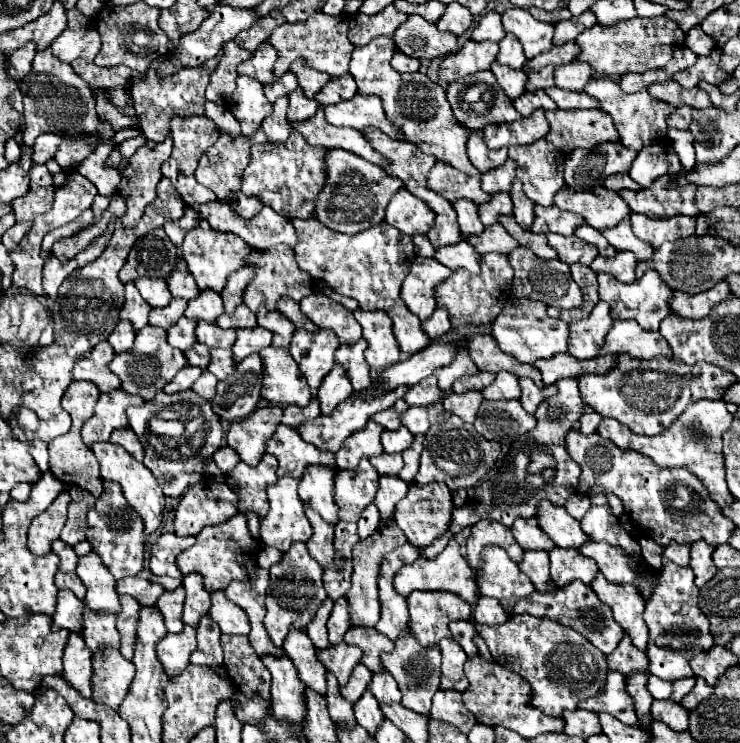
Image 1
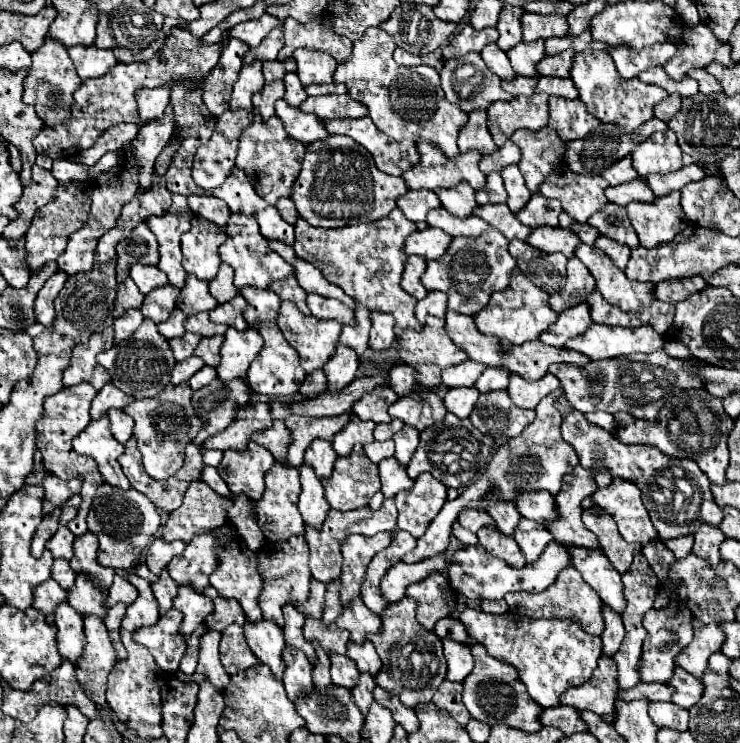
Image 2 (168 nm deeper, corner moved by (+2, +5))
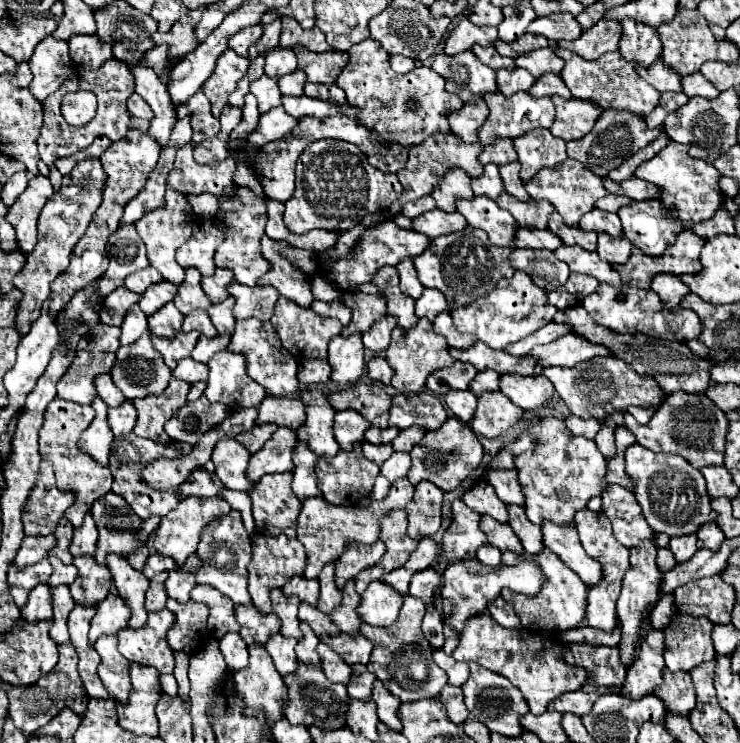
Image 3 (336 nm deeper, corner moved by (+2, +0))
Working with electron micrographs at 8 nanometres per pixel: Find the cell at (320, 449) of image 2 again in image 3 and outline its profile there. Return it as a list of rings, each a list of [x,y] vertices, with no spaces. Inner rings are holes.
[[[320,388],[298,390],[298,400],[302,400],[306,406],[306,422],[296,430],[298,438],[306,442],[316,456],[330,460],[340,450],[332,432],[336,410],[328,404]]]

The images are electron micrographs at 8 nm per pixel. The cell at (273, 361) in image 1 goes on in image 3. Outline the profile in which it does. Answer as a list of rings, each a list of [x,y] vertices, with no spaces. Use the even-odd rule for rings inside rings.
[[[256,318],[236,320],[236,330],[232,334],[228,350],[244,354],[248,376],[254,382],[258,382],[266,390],[266,394],[270,394],[270,396],[292,396],[294,392],[298,392],[298,388],[300,388],[300,382],[296,378],[298,364],[296,364],[294,356],[280,344],[280,338],[278,338],[278,334],[270,322],[262,322]]]

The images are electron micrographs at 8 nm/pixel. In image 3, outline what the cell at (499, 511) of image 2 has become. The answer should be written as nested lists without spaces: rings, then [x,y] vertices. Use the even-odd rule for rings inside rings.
[[[476,482],[470,488],[466,488],[460,500],[478,514],[490,514],[498,522],[508,522],[508,512],[504,502],[494,494],[494,488],[486,482]]]

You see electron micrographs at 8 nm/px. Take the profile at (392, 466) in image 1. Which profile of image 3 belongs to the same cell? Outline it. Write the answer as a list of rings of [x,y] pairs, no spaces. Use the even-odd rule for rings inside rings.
[[[364,442],[362,448],[364,448],[364,456],[366,456],[368,460],[376,462],[376,464],[382,464],[382,462],[388,460],[390,454],[394,452],[394,450],[392,450],[392,444],[378,444],[378,446],[374,446],[374,444],[370,444],[370,442]]]

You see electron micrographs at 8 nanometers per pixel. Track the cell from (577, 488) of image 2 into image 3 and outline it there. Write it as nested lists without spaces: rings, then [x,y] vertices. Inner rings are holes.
[[[534,418],[528,422],[526,430],[534,434],[536,448],[514,458],[526,498],[524,510],[534,524],[542,524],[542,520],[552,520],[556,524],[572,522],[574,514],[582,510],[590,498],[606,490],[606,460],[594,440],[570,434],[560,418]]]

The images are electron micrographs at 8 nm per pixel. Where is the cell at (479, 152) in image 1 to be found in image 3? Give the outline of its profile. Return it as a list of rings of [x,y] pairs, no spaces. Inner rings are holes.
[[[474,98],[470,102],[464,102],[462,110],[454,110],[454,114],[450,114],[450,128],[464,142],[476,142],[478,128],[486,118],[488,118],[486,102],[482,98]]]

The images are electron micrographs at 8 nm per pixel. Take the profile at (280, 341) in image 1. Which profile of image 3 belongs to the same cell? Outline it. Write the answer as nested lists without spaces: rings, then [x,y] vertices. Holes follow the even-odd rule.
[[[230,282],[228,292],[236,298],[234,318],[258,318],[262,322],[272,318],[274,304],[278,300],[278,290],[272,286],[242,286],[240,282]]]

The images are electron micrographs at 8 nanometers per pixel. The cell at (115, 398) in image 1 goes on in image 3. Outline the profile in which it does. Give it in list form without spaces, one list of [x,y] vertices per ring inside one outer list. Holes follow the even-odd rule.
[[[100,374],[100,378],[94,380],[94,384],[96,384],[96,390],[98,390],[98,396],[108,404],[108,408],[116,408],[126,400],[124,394],[114,386],[110,374]]]

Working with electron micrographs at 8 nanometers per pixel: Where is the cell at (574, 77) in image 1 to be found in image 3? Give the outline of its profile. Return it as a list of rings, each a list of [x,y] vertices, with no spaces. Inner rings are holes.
[[[550,48],[532,50],[530,54],[520,54],[516,60],[516,66],[526,68],[534,78],[540,78],[542,74],[560,74],[564,68],[564,60],[558,58]]]

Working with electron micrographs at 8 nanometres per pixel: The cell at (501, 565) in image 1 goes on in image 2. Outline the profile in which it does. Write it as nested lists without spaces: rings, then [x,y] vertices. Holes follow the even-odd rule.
[[[490,527],[480,529],[476,535],[478,535],[478,543],[480,543],[490,555],[494,555],[494,557],[506,561],[506,563],[508,563],[510,567],[514,567],[514,569],[522,569],[522,565],[526,565],[526,561],[524,561],[524,557],[522,557],[522,551],[518,549],[514,537],[504,535],[504,533],[500,533],[498,529],[494,529],[494,527],[492,527],[492,529],[490,529]]]

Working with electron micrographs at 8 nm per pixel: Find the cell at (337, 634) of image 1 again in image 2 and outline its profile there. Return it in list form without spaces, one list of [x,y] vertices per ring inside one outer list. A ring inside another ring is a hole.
[[[332,581],[326,587],[328,587],[326,589],[326,609],[324,609],[322,621],[326,625],[332,625],[336,621],[336,617],[342,615],[342,605],[340,605],[340,597],[338,597],[342,585],[340,585],[340,581]]]

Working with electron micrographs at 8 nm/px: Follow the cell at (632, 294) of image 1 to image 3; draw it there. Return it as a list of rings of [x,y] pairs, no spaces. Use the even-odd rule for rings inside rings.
[[[560,246],[558,250],[554,250],[554,256],[566,262],[570,272],[588,274],[588,276],[594,276],[598,282],[620,286],[618,272],[608,262],[598,258],[596,252],[586,252],[578,246]]]

